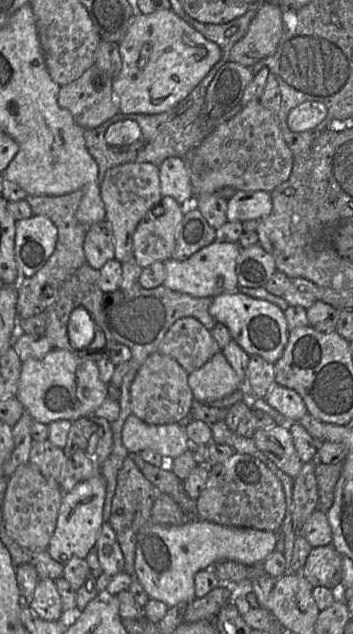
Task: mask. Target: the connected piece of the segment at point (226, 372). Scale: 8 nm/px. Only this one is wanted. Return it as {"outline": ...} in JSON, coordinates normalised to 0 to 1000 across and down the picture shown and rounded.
{"outline":[[[626,554],[533,591],[547,626],[567,634],[632,628],[688,610],[688,601]]]}

